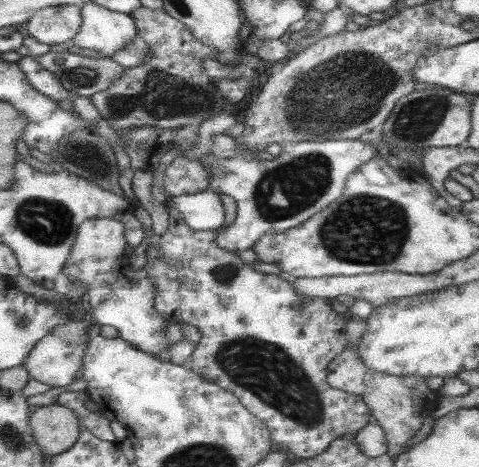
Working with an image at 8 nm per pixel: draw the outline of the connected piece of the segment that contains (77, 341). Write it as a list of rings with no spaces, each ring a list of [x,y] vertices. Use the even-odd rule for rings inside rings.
[[[69,320],[66,324],[59,325],[55,331],[51,331],[30,349],[26,354],[25,370],[28,378],[42,382],[46,386],[66,386],[74,380],[81,378],[82,356],[84,356],[84,348],[86,341],[89,340],[87,334],[91,323],[86,324],[84,320]]]

